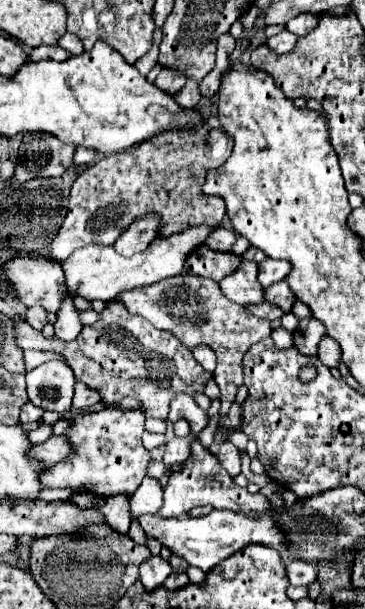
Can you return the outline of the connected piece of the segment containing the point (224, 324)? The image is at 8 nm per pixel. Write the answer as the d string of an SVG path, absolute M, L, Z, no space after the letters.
M178 274L178 276L166 278L162 282L144 286L144 288L122 292L122 294L118 294L116 300L124 302L132 314L146 318L156 328L172 332L190 350L196 344L208 344L216 352L218 366L216 366L214 380L220 386L220 396L222 396L220 412L224 412L224 414L228 412L230 404L234 402L236 390L244 378L242 356L246 354L246 350L252 344L260 342L262 338L270 336L270 332L272 332L268 320L262 320L262 318L254 316L250 310L246 310L244 306L230 302L222 294L218 282L214 282L210 278L194 276L194 274Z

